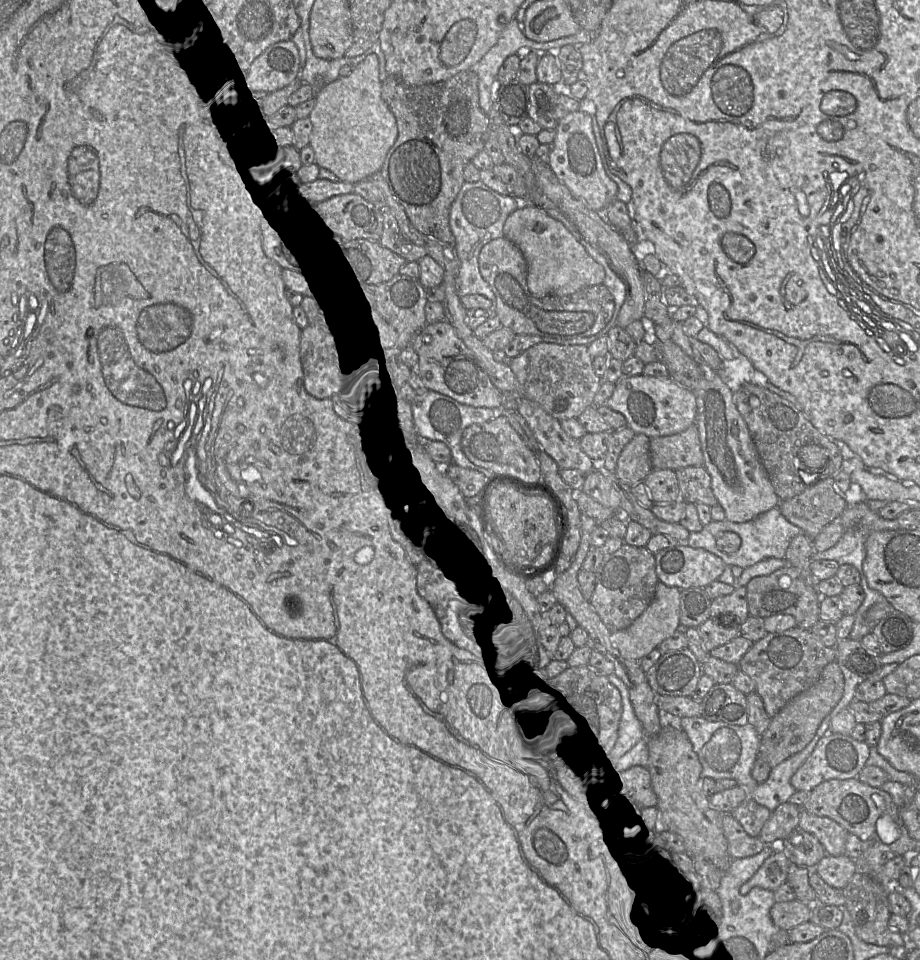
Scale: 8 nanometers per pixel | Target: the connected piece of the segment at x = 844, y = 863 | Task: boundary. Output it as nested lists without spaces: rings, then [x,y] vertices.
[[[826,855],[813,869],[829,886],[843,889],[857,873],[855,862],[845,855]]]

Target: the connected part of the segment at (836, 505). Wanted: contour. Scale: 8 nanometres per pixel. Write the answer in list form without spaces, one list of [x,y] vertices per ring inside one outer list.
[[[833,478],[822,480],[779,504],[783,516],[812,539],[840,517],[847,506],[846,500],[835,490]]]

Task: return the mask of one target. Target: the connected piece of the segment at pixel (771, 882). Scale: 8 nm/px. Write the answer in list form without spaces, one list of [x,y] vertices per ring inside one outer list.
[[[780,848],[769,856],[757,872],[740,888],[741,894],[748,893],[754,887],[775,891],[786,883],[790,860]]]

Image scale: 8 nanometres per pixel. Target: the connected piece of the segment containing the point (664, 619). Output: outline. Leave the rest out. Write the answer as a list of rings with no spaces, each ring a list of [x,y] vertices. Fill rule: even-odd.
[[[659,581],[655,596],[645,611],[627,628],[611,632],[610,640],[624,658],[641,660],[680,628],[680,591],[679,588],[664,585]]]

